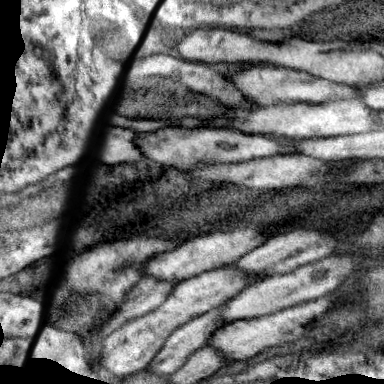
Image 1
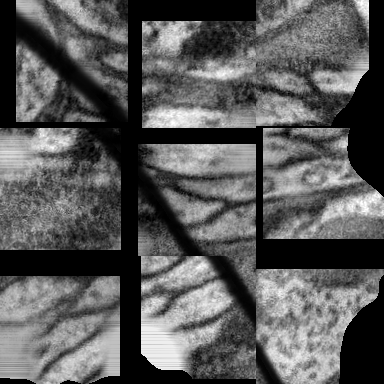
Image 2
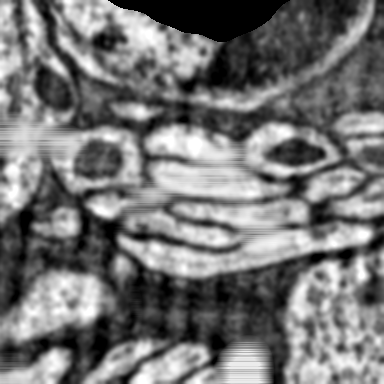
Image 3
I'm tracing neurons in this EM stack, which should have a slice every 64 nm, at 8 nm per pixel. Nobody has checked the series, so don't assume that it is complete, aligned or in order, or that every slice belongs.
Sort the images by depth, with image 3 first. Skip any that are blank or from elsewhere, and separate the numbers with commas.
3, 2, 1

